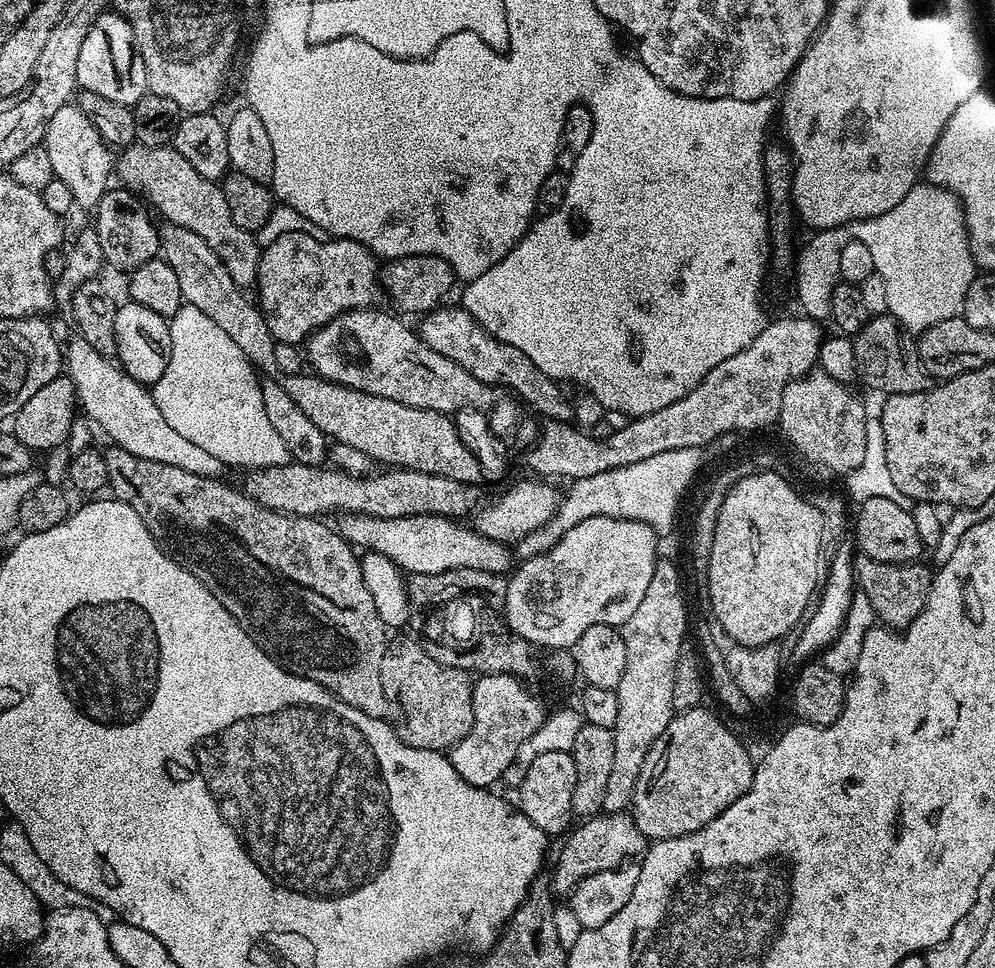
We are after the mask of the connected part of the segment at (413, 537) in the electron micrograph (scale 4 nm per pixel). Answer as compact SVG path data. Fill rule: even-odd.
M349 512L341 515L339 520L338 531L349 544L357 549L377 552L408 574L437 576L443 572L458 572L462 568L504 574L513 567L514 556L509 545L491 540L477 532L475 527L463 528L460 525L463 523L447 516L374 518Z

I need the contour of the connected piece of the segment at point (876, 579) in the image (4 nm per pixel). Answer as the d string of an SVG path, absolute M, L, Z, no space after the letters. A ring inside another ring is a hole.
M863 554L853 559L852 566L855 572L855 583L862 593L863 599L870 602L875 619L881 625L893 630L903 630L911 626L914 618L922 614L926 606L926 598L932 589L933 569L928 569L921 562L910 564L887 564L878 562L874 558Z

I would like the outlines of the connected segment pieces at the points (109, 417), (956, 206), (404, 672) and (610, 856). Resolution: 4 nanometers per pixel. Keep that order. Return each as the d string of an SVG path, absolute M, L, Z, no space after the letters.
M73 338L66 344L66 374L76 387L76 399L83 415L85 412L112 439L109 441L115 447L150 462L178 466L178 470L186 470L190 474L223 477L223 472L226 472L225 464L214 458L214 454L202 450L202 446L194 446L194 442L182 438L182 434L178 434L166 422L166 418L162 418L151 391L126 375L119 363L96 352L90 342Z
M917 183L894 210L868 220L840 224L834 234L848 242L857 240L862 246L870 246L875 275L886 282L888 312L912 334L953 319L963 309L966 290L978 274L968 246L968 231L964 229L963 207L952 193L935 184Z
M389 643L382 658L382 686L389 701L400 707L404 721L398 724L401 740L405 744L444 752L456 747L456 743L472 732L474 702L472 701L473 677L461 668L442 666L426 654L423 643Z
M605 813L587 817L580 824L565 837L563 850L550 874L553 893L558 896L571 895L586 877L623 867L628 861L641 857L647 851L647 837L638 830L631 813Z

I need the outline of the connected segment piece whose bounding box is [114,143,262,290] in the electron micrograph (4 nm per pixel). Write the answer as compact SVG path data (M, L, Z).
M135 143L123 149L119 156L114 172L117 177L120 175L119 183L123 187L146 200L148 198L147 203L152 203L167 223L194 230L194 234L214 250L222 266L230 270L230 278L234 278L240 288L248 290L256 284L262 248L256 243L255 233L234 224L226 196L217 181L202 178L202 174L198 174L198 170L194 170L194 166L190 166L190 162L186 162L186 158L171 146L147 148Z

